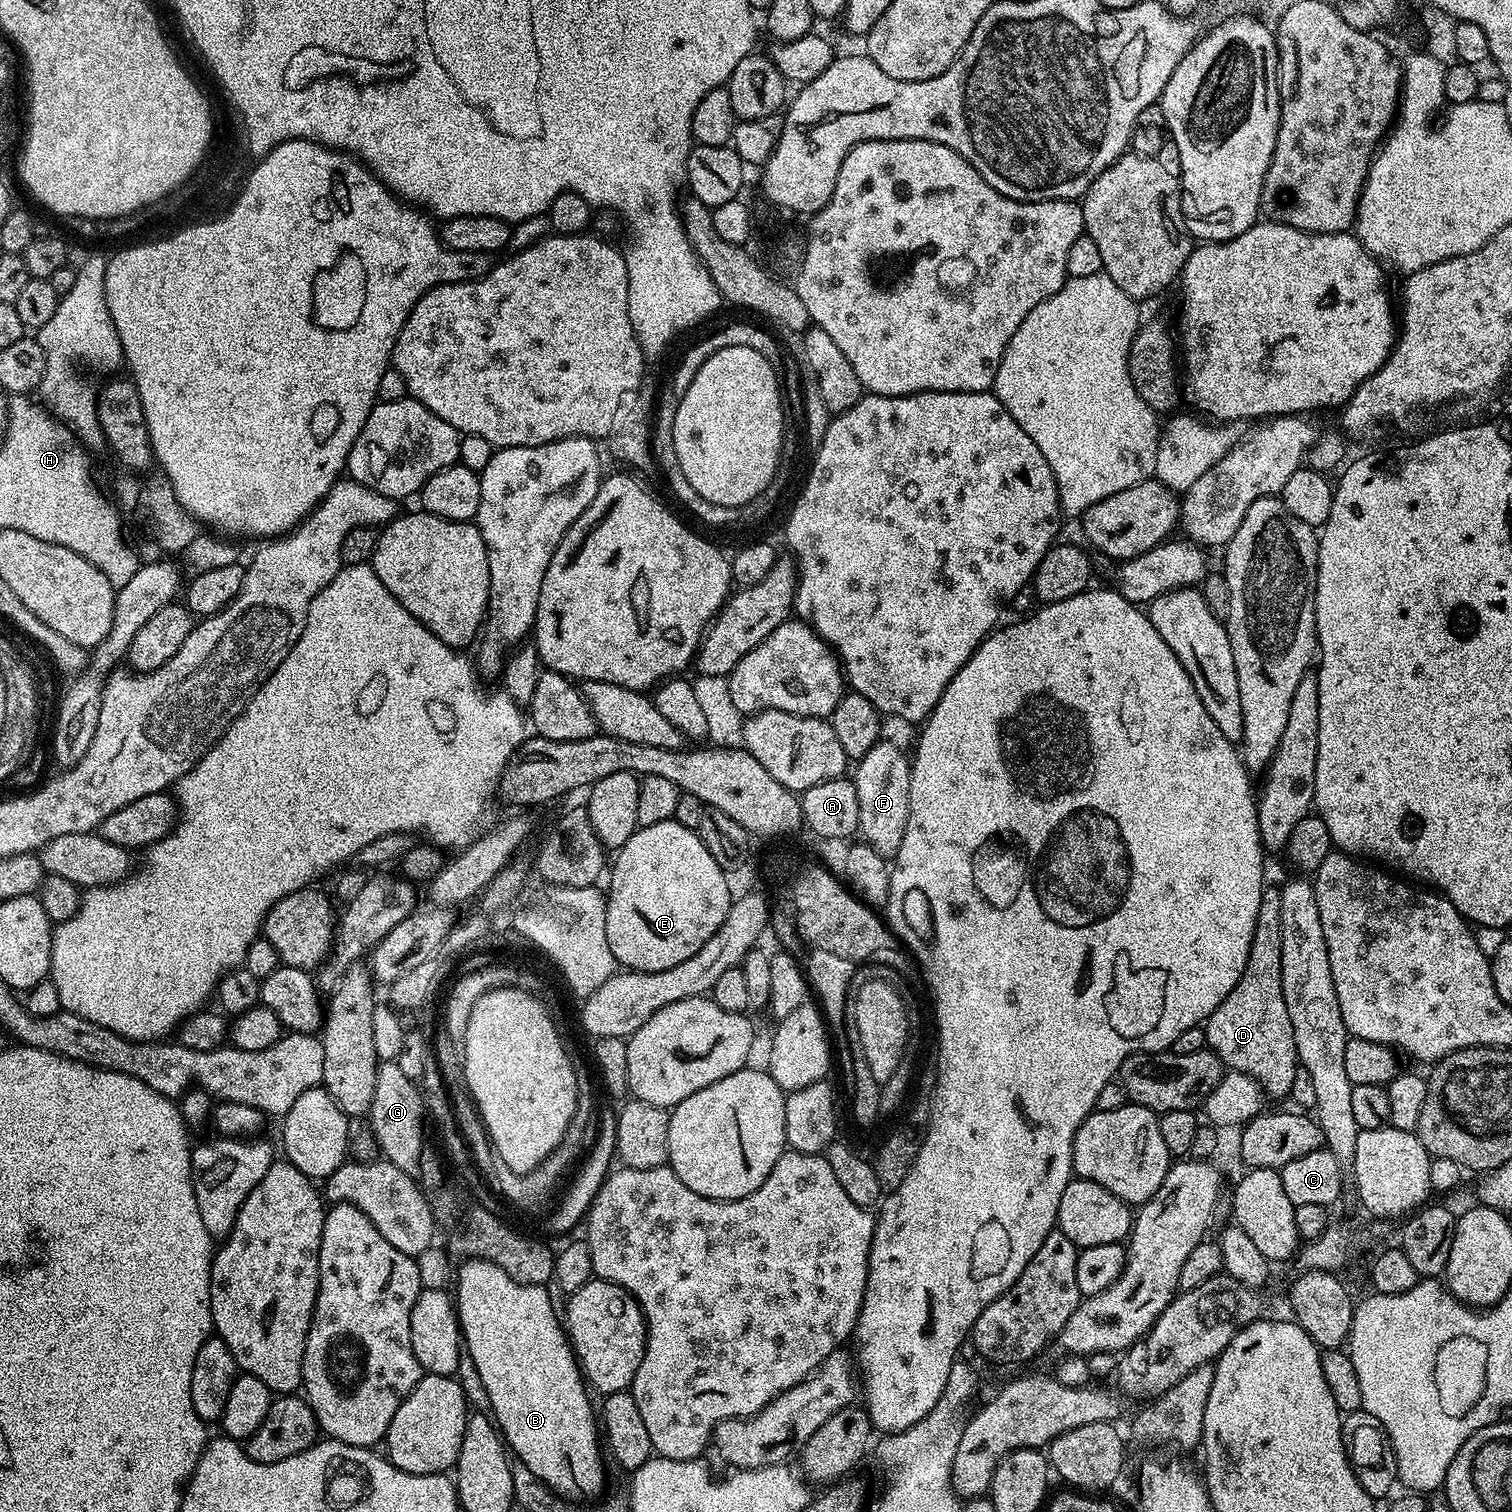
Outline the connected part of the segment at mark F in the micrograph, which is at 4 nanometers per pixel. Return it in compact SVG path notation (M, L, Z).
M882 738L855 765L854 783L858 790L858 829L863 843L869 844L878 854L885 858L895 858L902 846L902 834L906 834L906 818L910 814L910 774L912 766L909 753L903 752L896 744L891 744L888 738Z

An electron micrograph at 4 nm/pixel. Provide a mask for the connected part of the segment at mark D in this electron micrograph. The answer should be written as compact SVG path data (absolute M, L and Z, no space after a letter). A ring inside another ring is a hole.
M1265 887L1262 902L1258 906L1258 918L1254 926L1254 934L1250 942L1250 954L1246 958L1246 966L1242 970L1242 978L1222 998L1222 1002L1213 1010L1202 1027L1207 1047L1220 1059L1225 1069L1234 1072L1246 1072L1259 1082L1265 1097L1284 1096L1296 1084L1298 1061L1296 1059L1296 1043L1294 1042L1294 1026L1290 1022L1290 1014L1286 1014L1286 998L1282 998L1282 910L1280 909L1280 888Z

